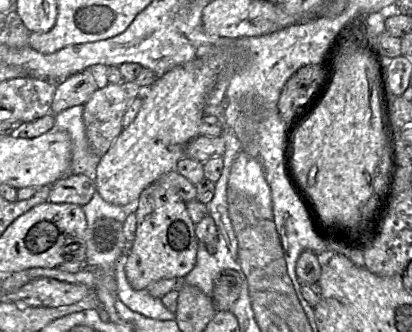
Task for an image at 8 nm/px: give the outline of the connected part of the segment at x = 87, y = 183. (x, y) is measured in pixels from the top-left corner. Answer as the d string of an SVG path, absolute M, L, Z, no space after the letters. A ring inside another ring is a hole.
M68 174L52 184L48 201L84 206L95 192L93 179L84 174Z

